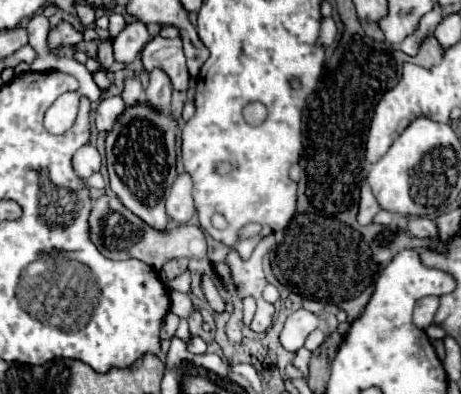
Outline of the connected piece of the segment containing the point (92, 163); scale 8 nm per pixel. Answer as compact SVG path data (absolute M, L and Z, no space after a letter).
M83 146L73 156L73 170L81 180L87 180L91 174L99 172L101 168L101 156L95 146Z

